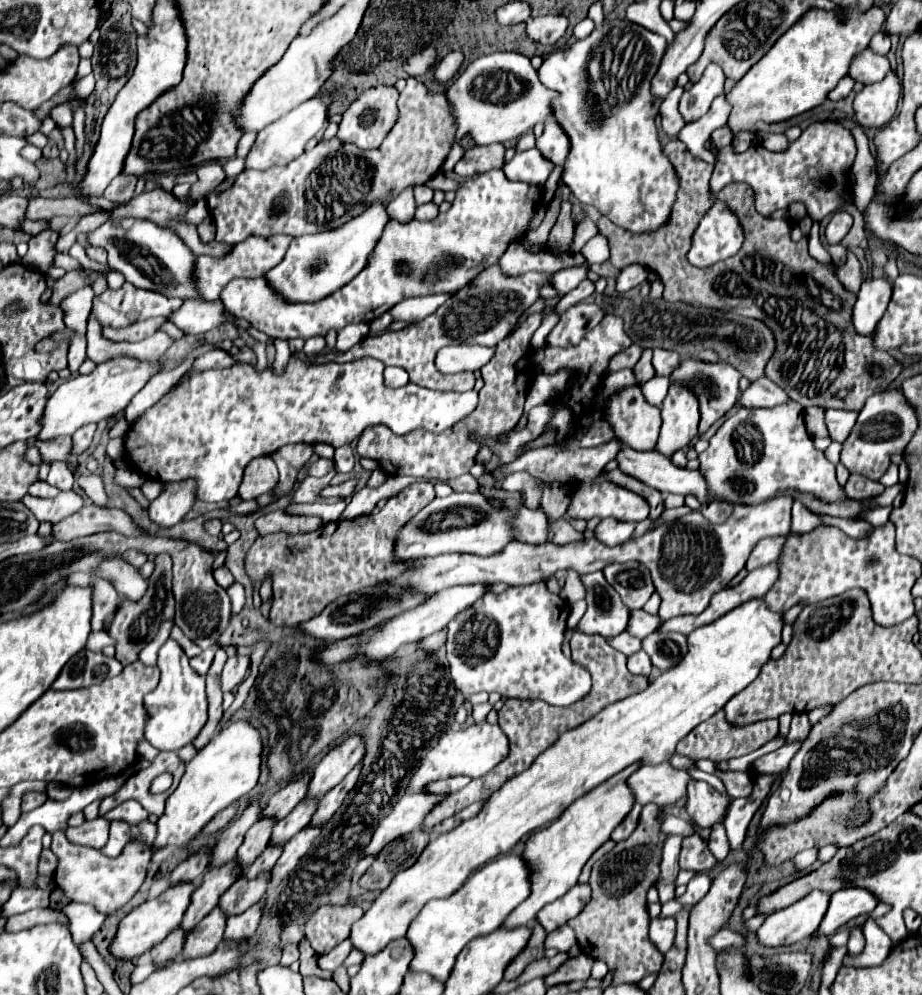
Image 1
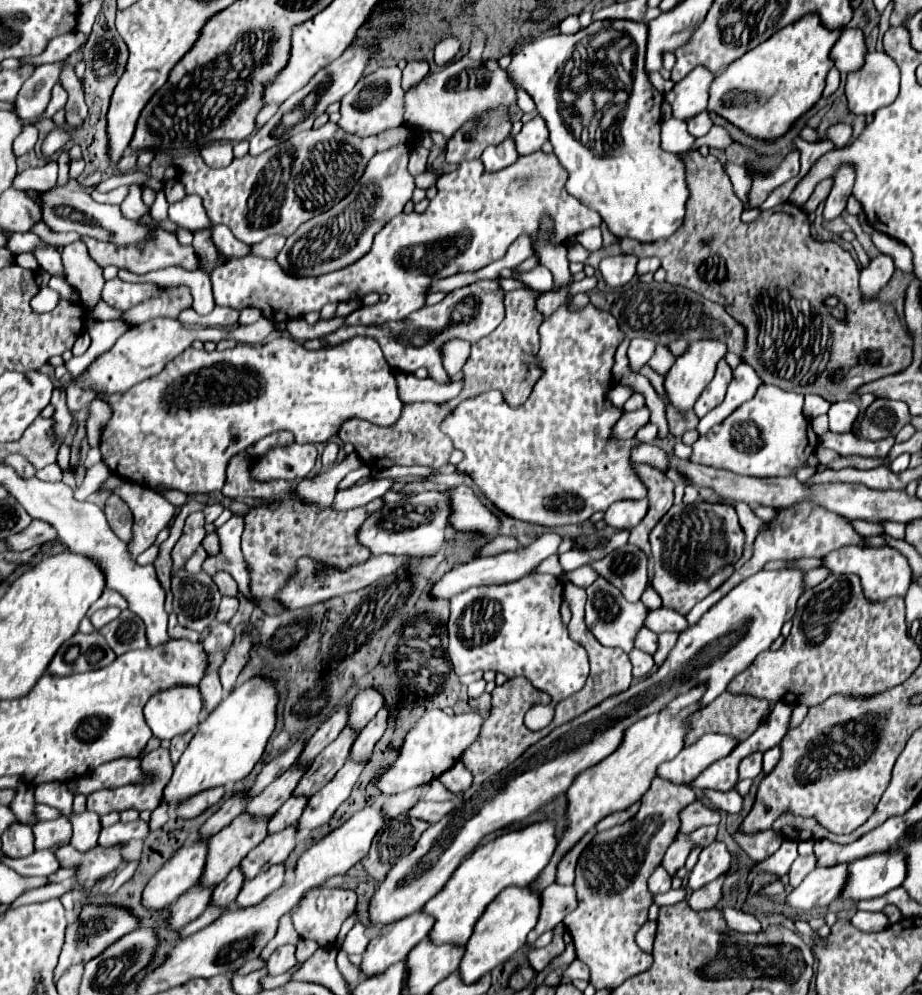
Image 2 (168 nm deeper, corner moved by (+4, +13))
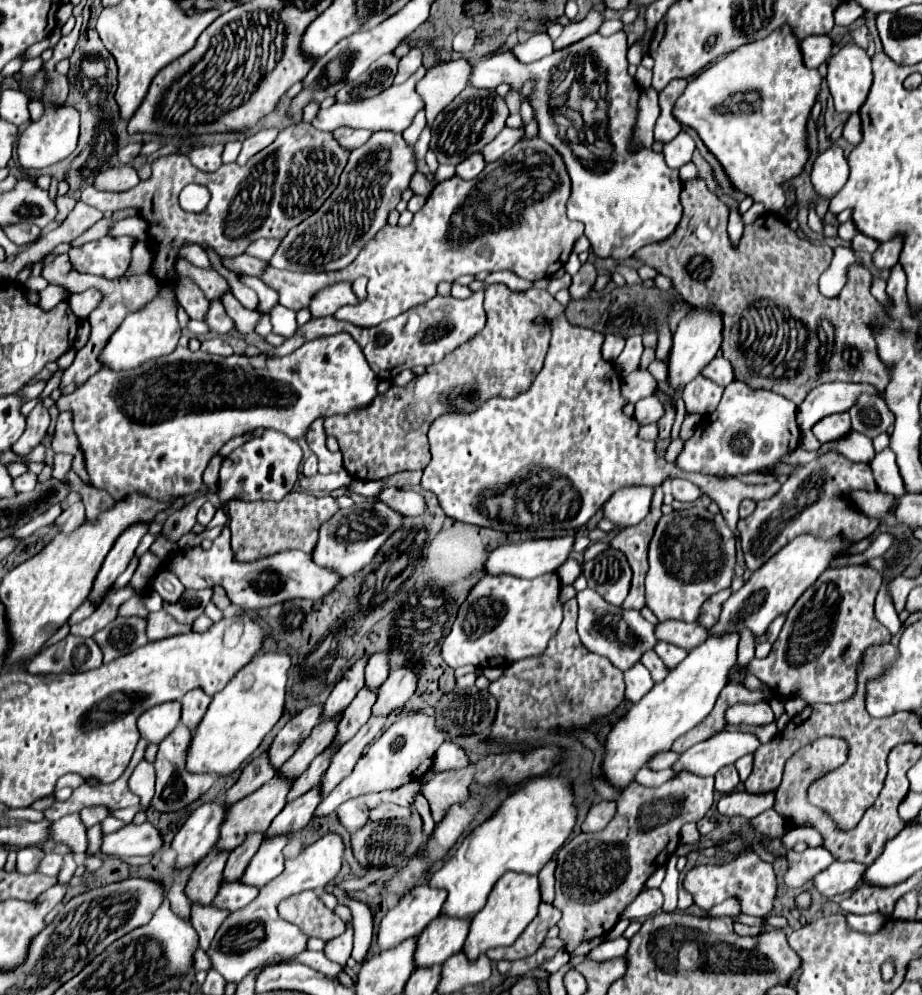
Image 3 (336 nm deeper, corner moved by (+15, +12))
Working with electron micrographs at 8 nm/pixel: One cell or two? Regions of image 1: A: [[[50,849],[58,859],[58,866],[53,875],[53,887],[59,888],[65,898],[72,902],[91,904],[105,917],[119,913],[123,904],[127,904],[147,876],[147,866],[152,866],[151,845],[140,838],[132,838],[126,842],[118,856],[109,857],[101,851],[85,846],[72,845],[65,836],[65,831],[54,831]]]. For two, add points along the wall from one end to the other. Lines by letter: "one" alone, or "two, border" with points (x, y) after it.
A: one

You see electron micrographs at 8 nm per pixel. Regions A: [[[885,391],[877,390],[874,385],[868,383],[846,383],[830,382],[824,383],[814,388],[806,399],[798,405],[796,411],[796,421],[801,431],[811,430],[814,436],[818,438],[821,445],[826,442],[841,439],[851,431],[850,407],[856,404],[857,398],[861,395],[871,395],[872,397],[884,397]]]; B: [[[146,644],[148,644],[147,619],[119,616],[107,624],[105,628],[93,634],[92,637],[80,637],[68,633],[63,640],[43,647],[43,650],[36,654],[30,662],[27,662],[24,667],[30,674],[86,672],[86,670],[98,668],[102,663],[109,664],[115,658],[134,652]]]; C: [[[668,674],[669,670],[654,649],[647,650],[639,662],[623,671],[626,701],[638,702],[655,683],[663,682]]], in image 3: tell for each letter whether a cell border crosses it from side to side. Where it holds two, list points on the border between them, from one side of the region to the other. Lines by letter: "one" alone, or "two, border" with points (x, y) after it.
A: two, border (846, 411), (830, 413), (822, 417), (811, 429)
B: two, border (91, 637), (102, 654), (103, 662)
C: two, border (641, 661), (651, 675), (651, 679), (655, 682)

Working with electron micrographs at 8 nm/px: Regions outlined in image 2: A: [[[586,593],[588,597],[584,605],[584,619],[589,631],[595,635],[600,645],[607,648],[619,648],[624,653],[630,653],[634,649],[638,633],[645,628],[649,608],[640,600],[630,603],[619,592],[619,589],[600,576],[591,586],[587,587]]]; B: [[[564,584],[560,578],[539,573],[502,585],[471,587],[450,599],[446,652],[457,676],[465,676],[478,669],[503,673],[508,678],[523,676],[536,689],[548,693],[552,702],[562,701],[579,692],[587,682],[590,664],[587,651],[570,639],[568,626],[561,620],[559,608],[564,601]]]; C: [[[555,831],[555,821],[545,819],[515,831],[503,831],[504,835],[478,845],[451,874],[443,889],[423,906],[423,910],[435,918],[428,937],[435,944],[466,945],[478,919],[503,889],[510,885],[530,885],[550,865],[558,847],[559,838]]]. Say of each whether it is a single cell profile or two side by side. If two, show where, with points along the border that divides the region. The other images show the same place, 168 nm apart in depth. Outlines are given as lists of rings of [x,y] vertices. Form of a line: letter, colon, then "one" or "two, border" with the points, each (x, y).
A: one
B: one
C: one

